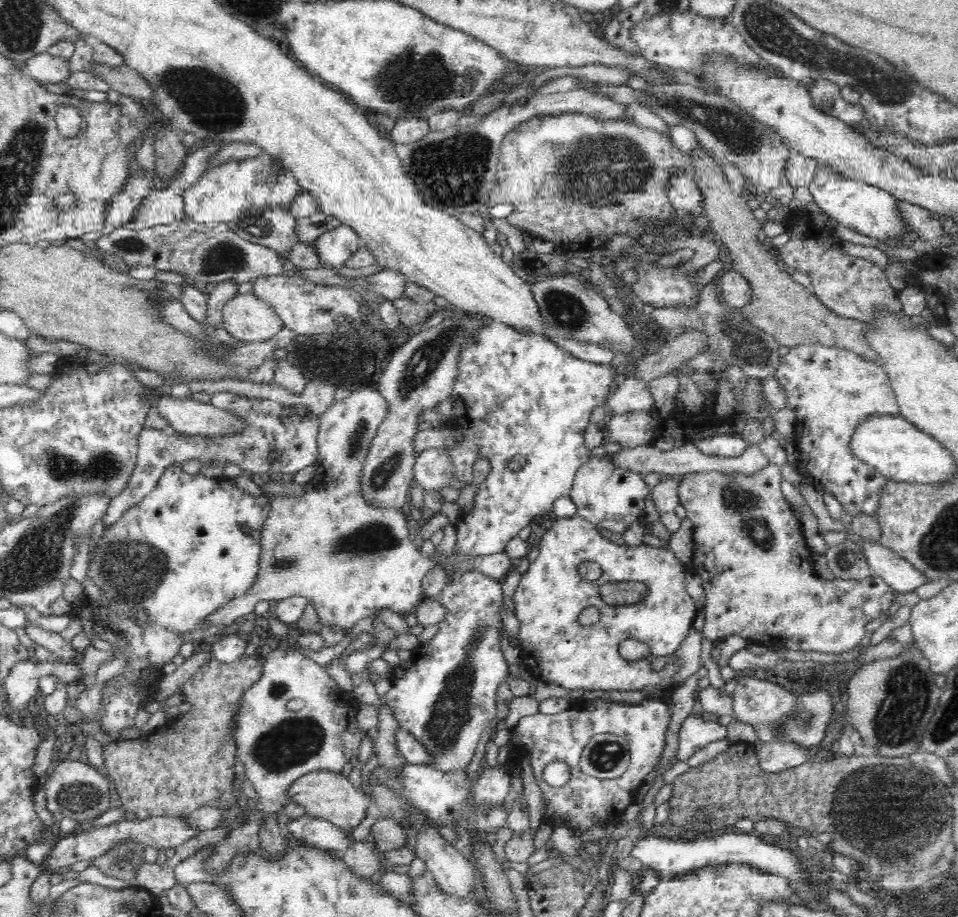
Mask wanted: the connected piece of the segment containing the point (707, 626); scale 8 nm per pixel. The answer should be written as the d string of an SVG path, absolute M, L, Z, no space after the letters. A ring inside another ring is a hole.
M769 463L761 470L754 471L750 475L740 471L695 471L682 475L670 475L658 472L650 472L645 475L646 483L654 489L661 485L662 482L675 482L676 494L679 497L679 504L687 510L687 517L694 525L693 532L693 555L691 557L691 571L701 578L701 585L704 593L706 593L706 604L703 606L705 611L705 623L703 627L703 636L711 641L722 640L726 636L734 636L739 634L742 638L749 642L769 645L772 650L777 648L786 648L792 650L814 650L818 652L826 652L828 654L844 654L844 652L852 652L860 646L860 642L869 635L866 632L866 624L879 616L885 617L887 609L892 605L891 588L887 586L886 581L878 575L870 575L865 579L842 580L835 578L833 580L822 579L819 577L813 567L813 552L808 548L804 535L802 535L799 518L794 512L792 505L786 501L784 492L782 491L782 475L781 466Z

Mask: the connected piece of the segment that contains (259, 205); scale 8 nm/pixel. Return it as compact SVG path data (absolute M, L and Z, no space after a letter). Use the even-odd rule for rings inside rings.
M262 151L262 154L254 158L228 160L210 168L183 194L185 216L196 224L228 225L229 222L242 220L244 213L250 209L262 210L265 207L272 207L289 210L292 201L302 191L304 188L300 186L292 171L274 155Z

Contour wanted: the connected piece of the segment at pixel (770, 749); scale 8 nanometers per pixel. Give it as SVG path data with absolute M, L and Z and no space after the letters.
M788 741L756 742L760 770L764 775L777 775L796 768L810 760L812 752L804 750Z

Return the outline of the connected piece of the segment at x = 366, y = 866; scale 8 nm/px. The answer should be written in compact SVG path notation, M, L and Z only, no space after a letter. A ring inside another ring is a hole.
M371 832L366 842L354 841L352 846L343 853L343 858L357 870L357 874L375 876L375 873L382 869L380 864L380 854L382 851L377 847L377 842Z

